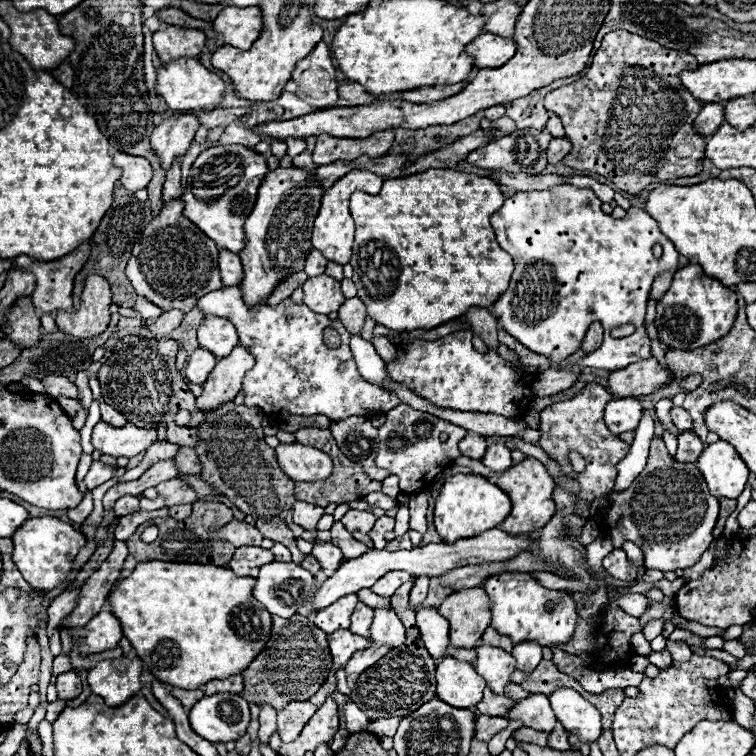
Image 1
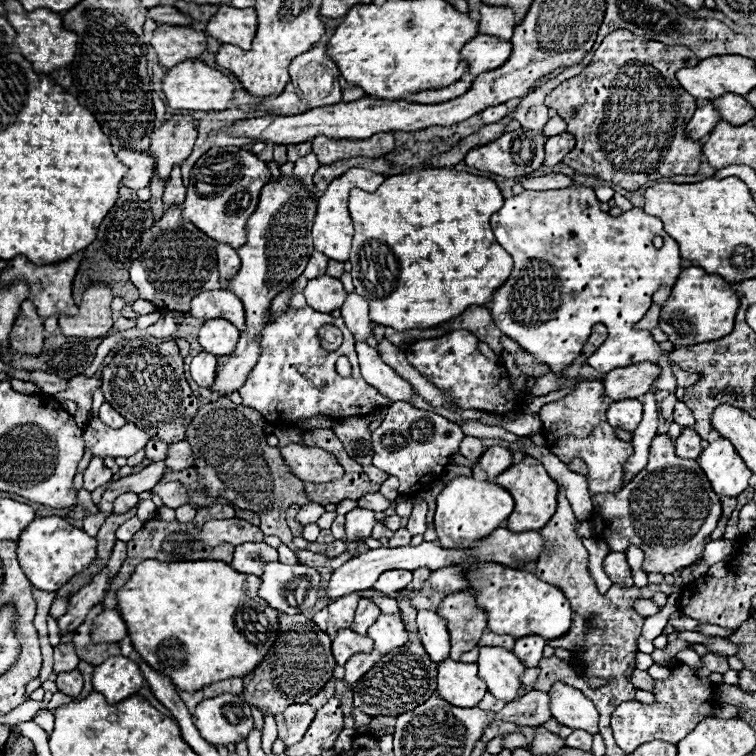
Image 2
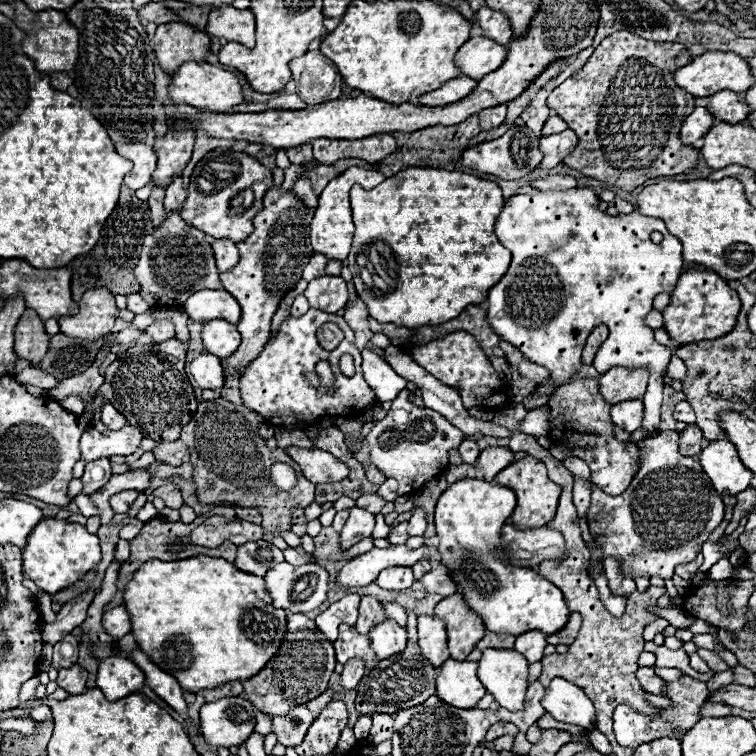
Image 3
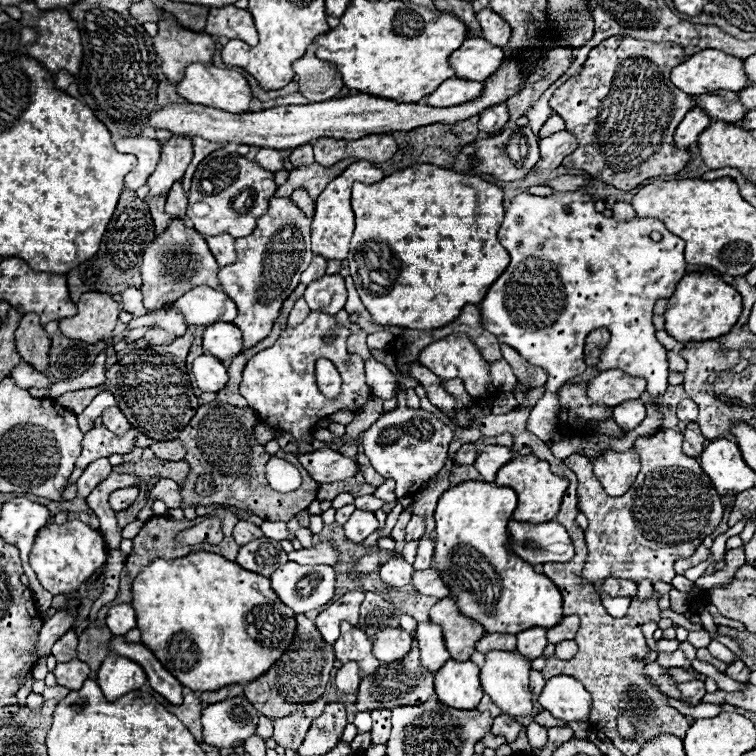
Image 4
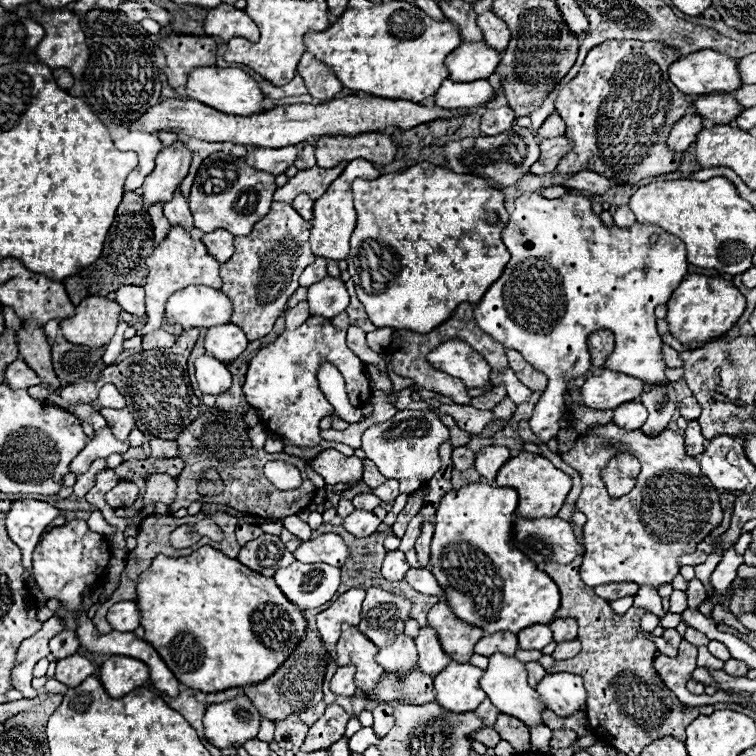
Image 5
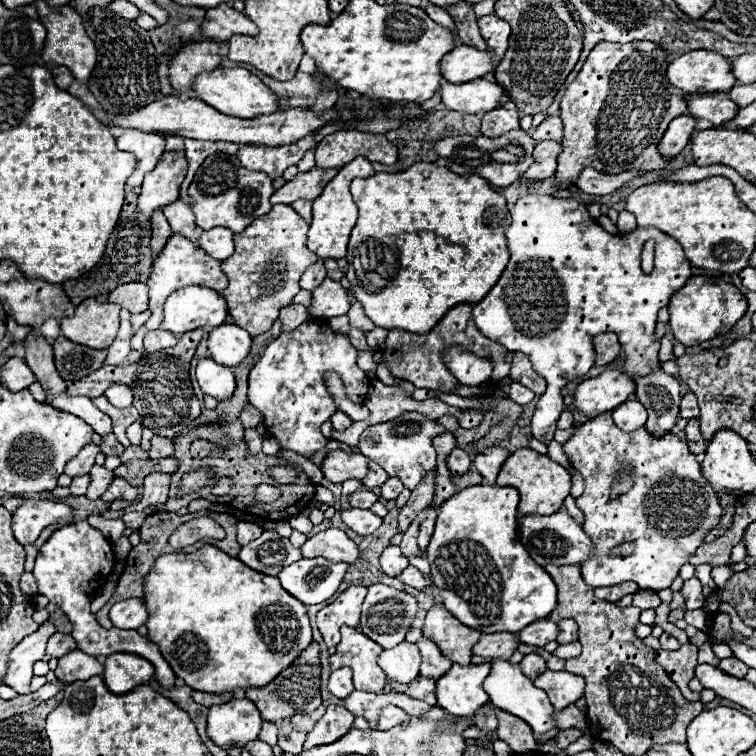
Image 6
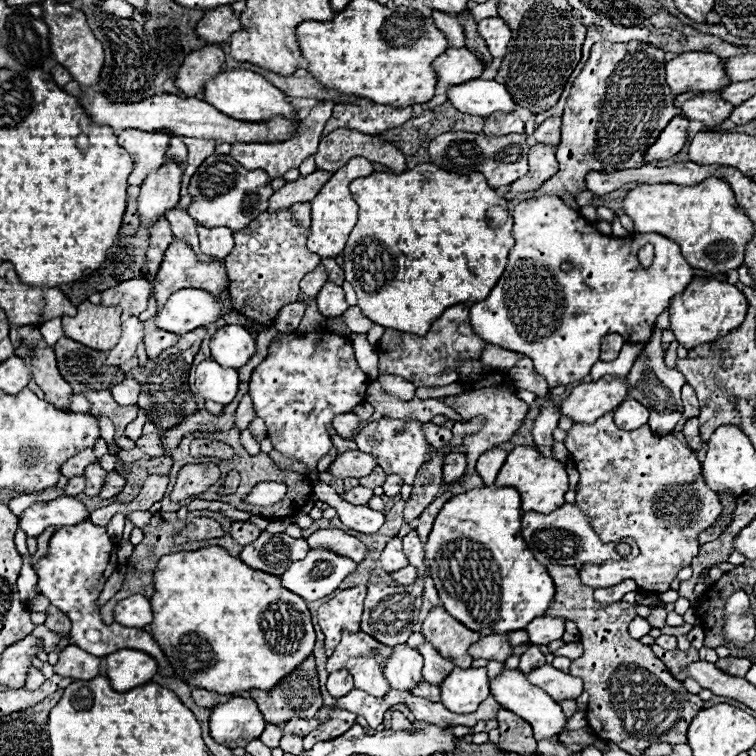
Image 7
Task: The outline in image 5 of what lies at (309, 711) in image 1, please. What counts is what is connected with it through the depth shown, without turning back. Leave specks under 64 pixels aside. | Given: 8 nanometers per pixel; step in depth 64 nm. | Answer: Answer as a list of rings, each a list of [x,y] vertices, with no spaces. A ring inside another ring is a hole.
[[[292,714],[292,718],[284,718],[276,722],[274,740],[280,744],[280,748],[298,752],[306,738],[306,732],[308,732],[308,726],[298,718],[298,714]]]

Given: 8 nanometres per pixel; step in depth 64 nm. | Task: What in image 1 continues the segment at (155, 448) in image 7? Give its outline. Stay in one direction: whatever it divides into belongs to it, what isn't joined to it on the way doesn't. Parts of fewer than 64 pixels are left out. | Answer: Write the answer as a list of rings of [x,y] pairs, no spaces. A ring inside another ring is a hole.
[[[182,446],[180,452],[178,452],[178,456],[174,458],[174,462],[180,466],[182,474],[194,474],[194,476],[198,476],[202,472],[202,466],[200,466],[200,460],[198,460],[194,448],[184,448]]]

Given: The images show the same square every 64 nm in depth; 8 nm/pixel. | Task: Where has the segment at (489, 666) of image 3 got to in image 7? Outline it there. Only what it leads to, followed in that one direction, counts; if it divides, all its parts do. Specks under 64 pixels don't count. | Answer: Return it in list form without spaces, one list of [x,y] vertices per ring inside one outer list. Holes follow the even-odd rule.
[[[504,668],[502,674],[496,676],[490,682],[490,692],[496,698],[496,702],[500,702],[502,708],[506,708],[506,710],[518,714],[520,718],[524,718],[526,722],[530,722],[530,726],[534,728],[534,738],[536,740],[558,736],[558,734],[562,734],[566,730],[566,718],[562,714],[562,708],[556,702],[552,702],[552,698],[542,688],[532,686],[522,672]]]

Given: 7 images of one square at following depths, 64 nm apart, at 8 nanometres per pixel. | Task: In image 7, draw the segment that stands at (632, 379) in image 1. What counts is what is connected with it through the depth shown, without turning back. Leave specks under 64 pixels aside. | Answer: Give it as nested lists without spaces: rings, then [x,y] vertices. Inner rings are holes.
[[[618,376],[578,384],[572,394],[560,404],[560,414],[570,416],[576,424],[596,422],[606,412],[616,410],[628,398],[628,382]]]

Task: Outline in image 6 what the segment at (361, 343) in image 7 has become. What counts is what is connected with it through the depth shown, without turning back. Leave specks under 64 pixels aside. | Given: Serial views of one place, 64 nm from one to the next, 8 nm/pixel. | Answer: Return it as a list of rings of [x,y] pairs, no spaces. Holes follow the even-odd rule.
[[[358,352],[358,366],[360,366],[364,372],[368,372],[370,376],[376,374],[376,364],[372,362],[372,356],[370,356],[368,352]]]

